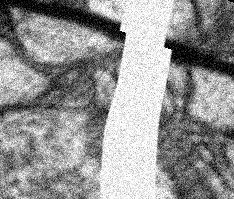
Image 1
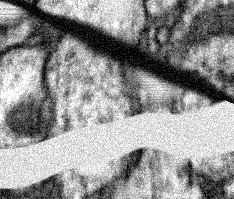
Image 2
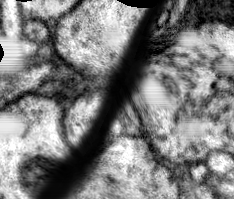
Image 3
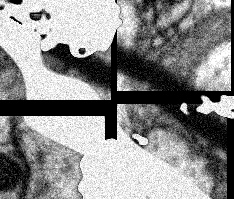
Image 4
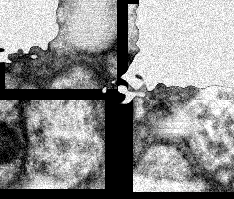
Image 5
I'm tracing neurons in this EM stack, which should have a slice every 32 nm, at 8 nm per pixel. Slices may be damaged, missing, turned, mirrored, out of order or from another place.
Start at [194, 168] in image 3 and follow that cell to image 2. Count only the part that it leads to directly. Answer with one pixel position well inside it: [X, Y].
[232, 187]

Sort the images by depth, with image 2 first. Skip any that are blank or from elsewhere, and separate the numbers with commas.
2, 3, 1, 5, 4

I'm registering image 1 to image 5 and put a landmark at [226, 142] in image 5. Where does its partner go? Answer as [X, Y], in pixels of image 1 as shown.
[13, 141]

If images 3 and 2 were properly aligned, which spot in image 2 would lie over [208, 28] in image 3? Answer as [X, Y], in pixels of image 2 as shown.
[218, 42]

